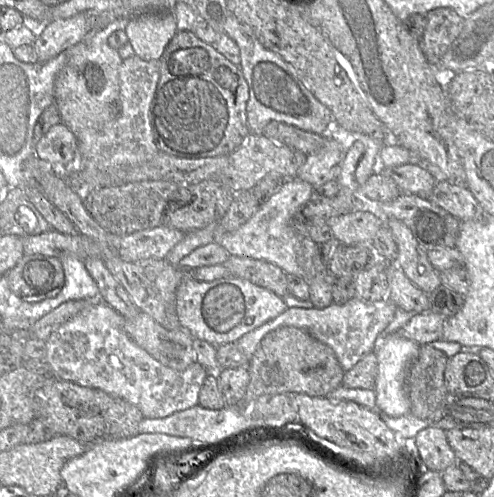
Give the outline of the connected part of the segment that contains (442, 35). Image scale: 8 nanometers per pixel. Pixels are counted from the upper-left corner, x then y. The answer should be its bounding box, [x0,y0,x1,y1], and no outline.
[420,8,464,66]

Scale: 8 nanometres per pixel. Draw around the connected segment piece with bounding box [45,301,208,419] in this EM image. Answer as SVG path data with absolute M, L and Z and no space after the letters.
M103 301L88 306L50 334L45 341L45 361L51 366L57 378L85 387L98 388L123 398L138 407L145 418L165 418L197 405L199 392L208 371L197 361L182 371L163 365L127 335L124 330L125 321L124 316Z

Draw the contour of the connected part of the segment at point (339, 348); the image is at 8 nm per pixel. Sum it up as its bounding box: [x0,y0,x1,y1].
[235,297,397,372]

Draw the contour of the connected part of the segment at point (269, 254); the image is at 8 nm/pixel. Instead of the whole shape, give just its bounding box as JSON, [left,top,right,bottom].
[215,178,315,285]

